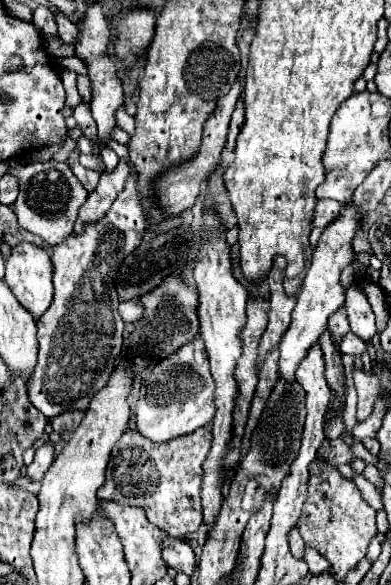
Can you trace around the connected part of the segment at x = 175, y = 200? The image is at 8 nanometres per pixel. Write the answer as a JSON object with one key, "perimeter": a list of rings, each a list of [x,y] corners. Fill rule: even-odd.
{"perimeter":[[[236,80],[236,84],[232,86],[232,90],[220,98],[218,108],[212,112],[212,116],[204,122],[204,132],[202,132],[202,146],[196,154],[194,160],[188,160],[188,164],[180,164],[180,168],[172,168],[172,172],[168,172],[168,176],[160,176],[160,204],[164,204],[164,208],[160,208],[164,212],[166,218],[170,216],[180,216],[184,210],[192,208],[198,194],[200,194],[200,186],[202,182],[206,182],[206,178],[216,170],[222,148],[226,144],[226,134],[228,134],[228,124],[230,124],[230,116],[234,112],[234,104],[240,98],[240,80]]]}

